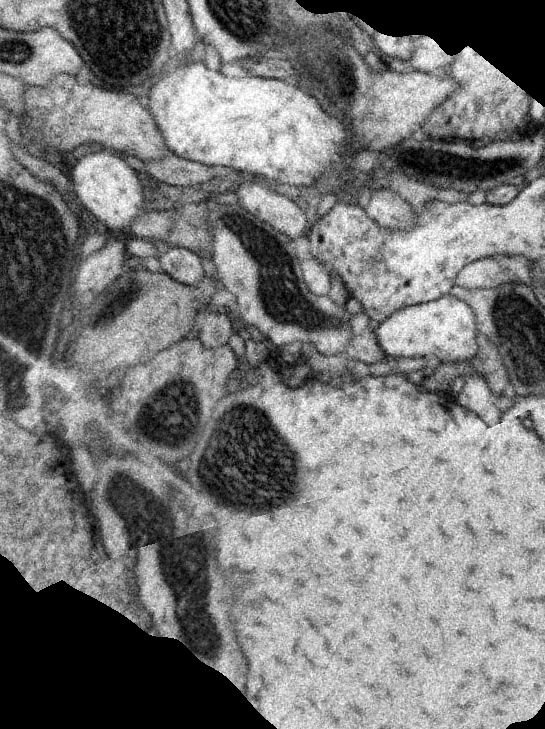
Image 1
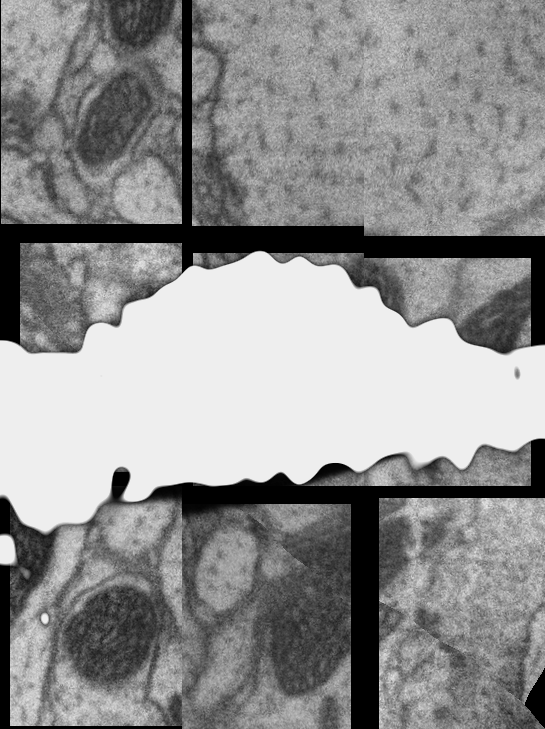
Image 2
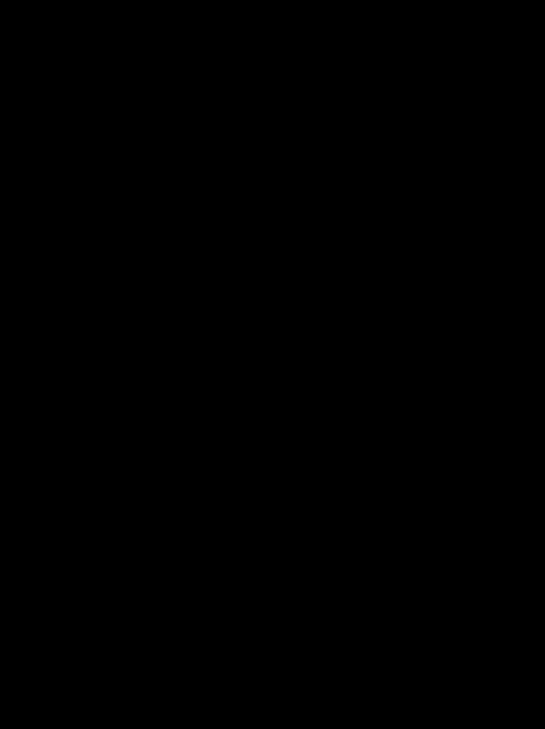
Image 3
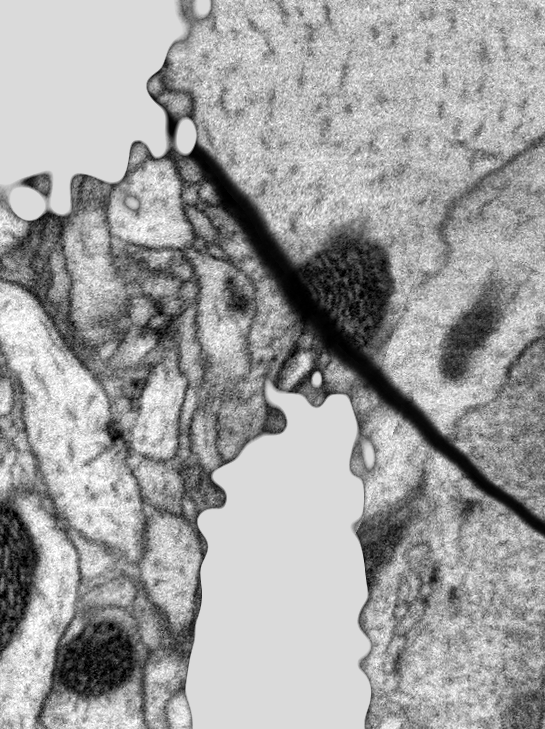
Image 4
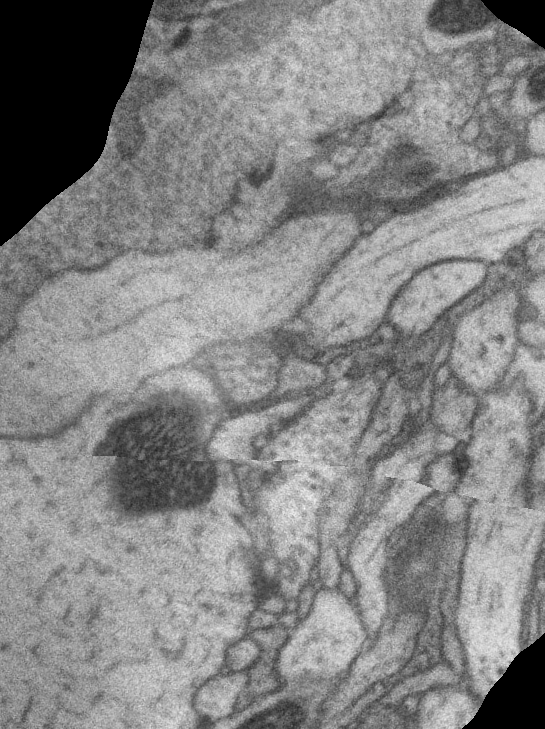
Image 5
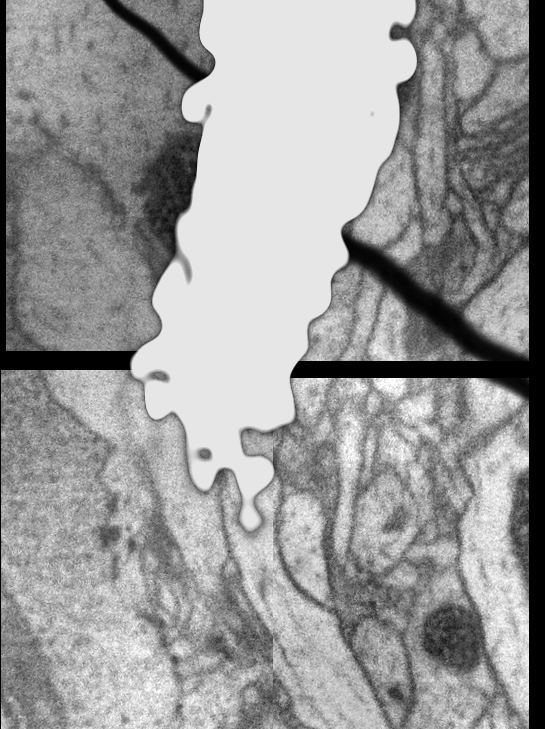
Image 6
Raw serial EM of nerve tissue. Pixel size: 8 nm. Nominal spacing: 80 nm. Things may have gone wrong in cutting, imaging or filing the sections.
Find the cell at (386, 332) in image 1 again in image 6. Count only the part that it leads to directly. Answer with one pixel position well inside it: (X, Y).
(381, 183)

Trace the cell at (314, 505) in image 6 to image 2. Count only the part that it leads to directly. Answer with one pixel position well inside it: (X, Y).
(225, 570)

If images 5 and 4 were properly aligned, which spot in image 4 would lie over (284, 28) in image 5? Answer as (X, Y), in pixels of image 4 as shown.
(524, 647)

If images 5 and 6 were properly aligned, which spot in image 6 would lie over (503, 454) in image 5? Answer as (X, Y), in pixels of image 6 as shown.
(458, 460)

